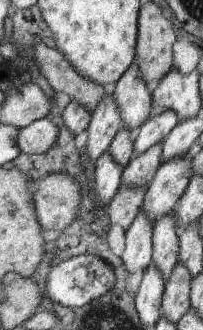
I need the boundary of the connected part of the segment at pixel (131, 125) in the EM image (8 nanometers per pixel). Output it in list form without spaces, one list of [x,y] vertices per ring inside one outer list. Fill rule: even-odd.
[[[137,62],[126,70],[115,85],[113,92],[119,104],[123,124],[132,132],[136,132],[144,122],[147,122],[149,114],[153,114],[151,96],[147,92],[145,80],[141,78]]]

